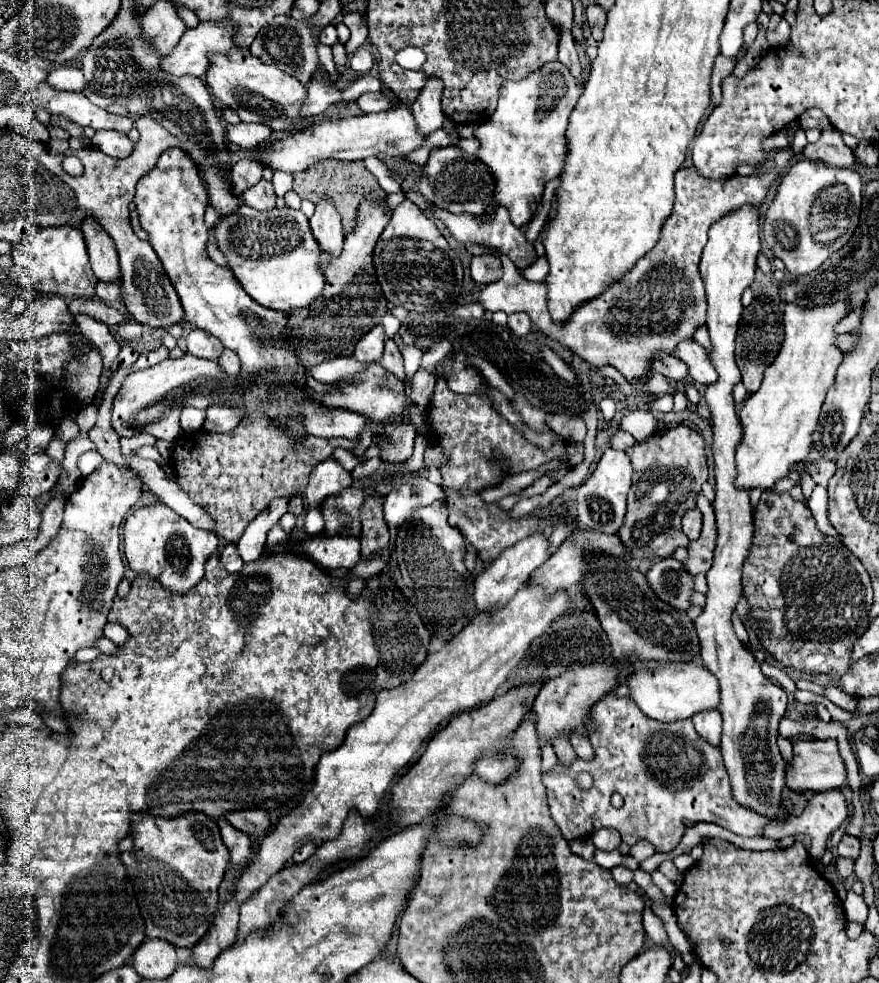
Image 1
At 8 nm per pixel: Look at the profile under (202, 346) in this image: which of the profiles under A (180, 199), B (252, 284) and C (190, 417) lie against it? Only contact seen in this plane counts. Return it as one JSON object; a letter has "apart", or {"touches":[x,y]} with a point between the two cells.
{"A":{"touches":[211,334]},"B":"apart","C":"apart"}

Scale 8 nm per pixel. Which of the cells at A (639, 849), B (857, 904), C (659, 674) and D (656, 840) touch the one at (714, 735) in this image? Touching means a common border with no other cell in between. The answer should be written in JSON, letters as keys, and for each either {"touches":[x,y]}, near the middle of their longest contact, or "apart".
{"A":"apart","B":"apart","C":{"touches":[704,710]},"D":{"touches":[701,736]}}

